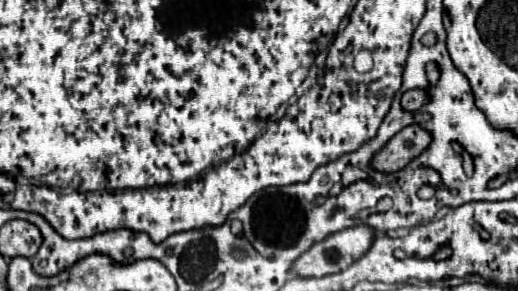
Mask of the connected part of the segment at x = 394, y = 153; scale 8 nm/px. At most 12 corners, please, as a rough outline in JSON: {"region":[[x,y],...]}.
{"region":[[420,125],[396,133],[372,159],[382,173],[404,169],[430,147]]}

